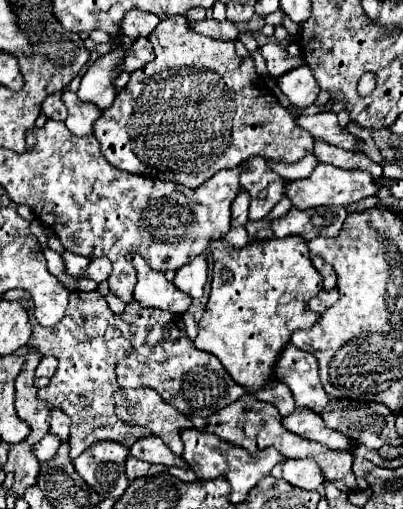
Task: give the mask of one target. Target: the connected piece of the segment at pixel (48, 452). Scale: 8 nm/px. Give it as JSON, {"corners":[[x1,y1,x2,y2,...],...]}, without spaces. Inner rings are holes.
{"corners":[[48,433,48,435,42,437,42,441,38,441,38,443,34,445,34,455,36,455,36,459,38,459,40,463,44,463,44,461,50,461,52,457,56,457,58,447,60,447,60,437]]}

